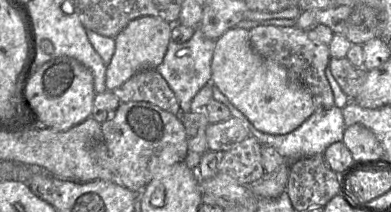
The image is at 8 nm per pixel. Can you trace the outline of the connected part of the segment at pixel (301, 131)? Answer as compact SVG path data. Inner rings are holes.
M213 84L213 99L223 103L230 111L232 117L239 119L243 125L249 130L250 136L256 138L262 145L268 145L273 147L279 154L281 154L287 162L292 162L300 158L306 158L311 156L323 156L324 151L331 144L340 142L343 140L344 130L346 128L342 109L333 106L328 110L316 110L305 122L303 122L294 131L282 134L274 135L267 134L257 130L252 123L240 112L229 99Z

